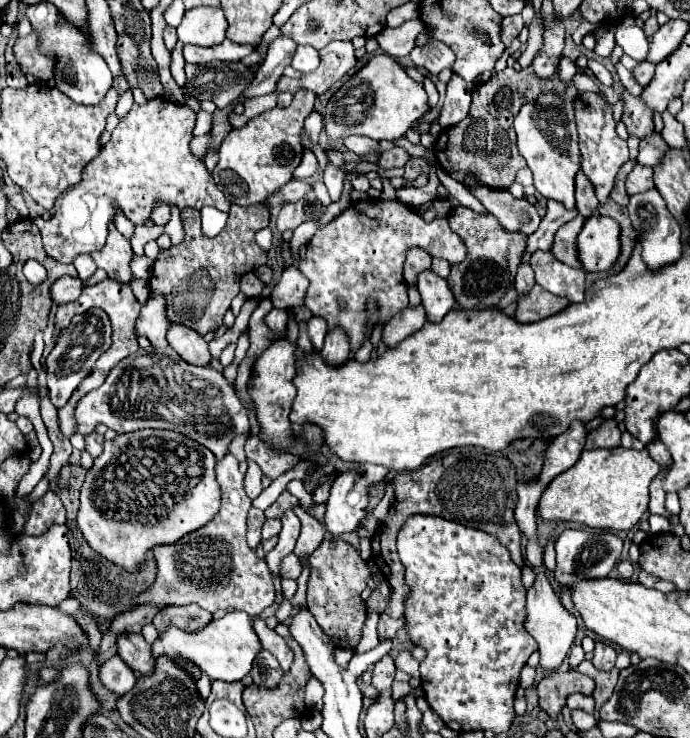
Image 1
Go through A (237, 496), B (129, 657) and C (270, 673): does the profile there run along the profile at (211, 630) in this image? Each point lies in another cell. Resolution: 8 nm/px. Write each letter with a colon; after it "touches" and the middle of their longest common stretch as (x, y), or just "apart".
A: touches (241, 611)
B: touches (152, 652)
C: touches (254, 659)

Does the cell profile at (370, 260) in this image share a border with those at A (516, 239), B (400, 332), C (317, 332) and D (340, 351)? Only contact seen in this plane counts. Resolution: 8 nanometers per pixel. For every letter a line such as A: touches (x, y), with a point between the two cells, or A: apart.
A: touches (460, 240)
B: touches (398, 312)
C: touches (324, 319)
D: touches (346, 334)

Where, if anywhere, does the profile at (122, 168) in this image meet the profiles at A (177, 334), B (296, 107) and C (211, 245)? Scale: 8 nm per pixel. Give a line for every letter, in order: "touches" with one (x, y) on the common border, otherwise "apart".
A: apart
B: touches (220, 189)
C: touches (190, 209)

